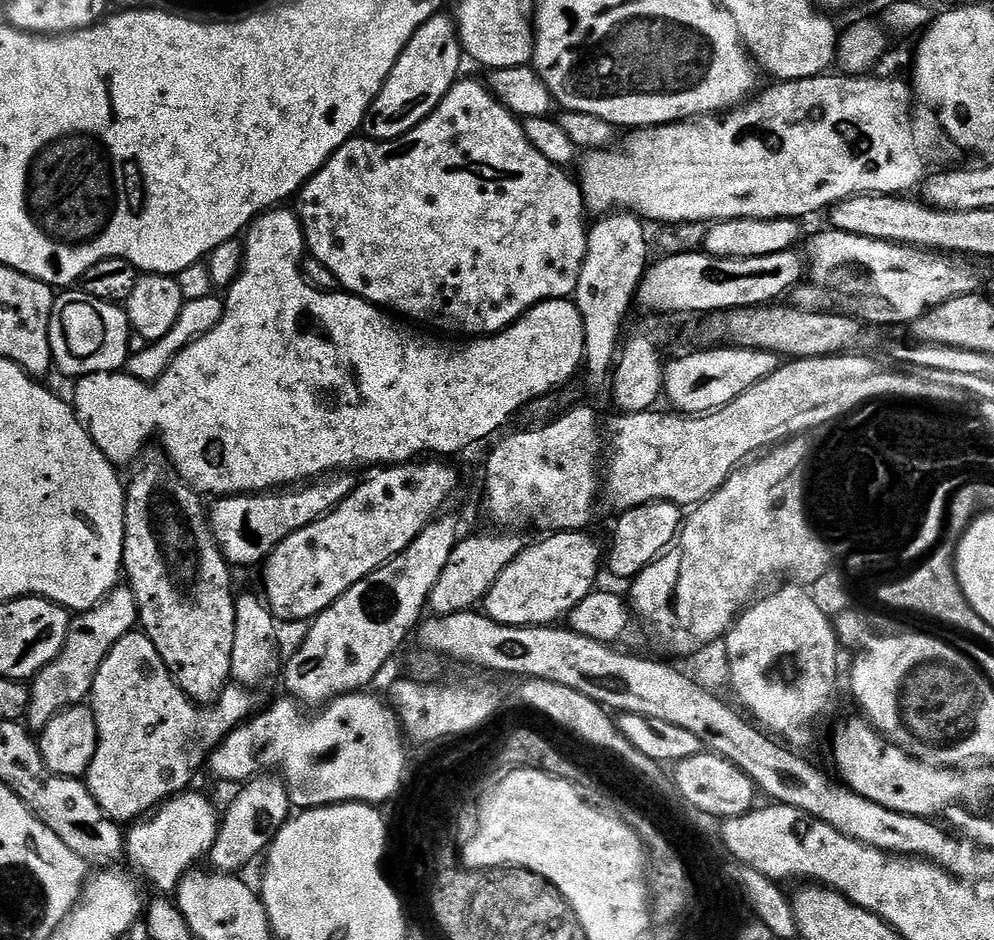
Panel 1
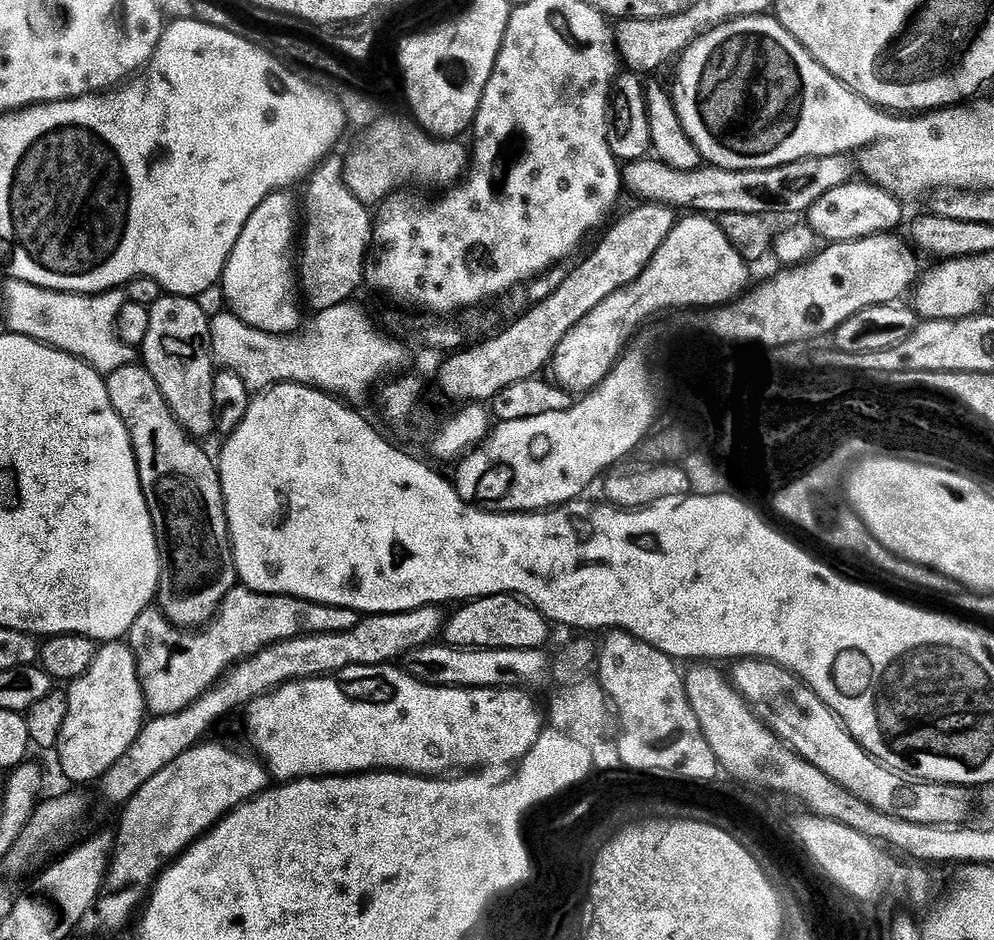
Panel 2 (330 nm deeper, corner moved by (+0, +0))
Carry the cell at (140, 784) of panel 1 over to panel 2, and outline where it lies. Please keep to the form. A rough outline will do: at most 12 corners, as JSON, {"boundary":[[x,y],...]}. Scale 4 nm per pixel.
{"boundary":[[237,586],[203,630],[150,606],[126,643],[145,709],[186,710],[233,664],[361,613]]}

